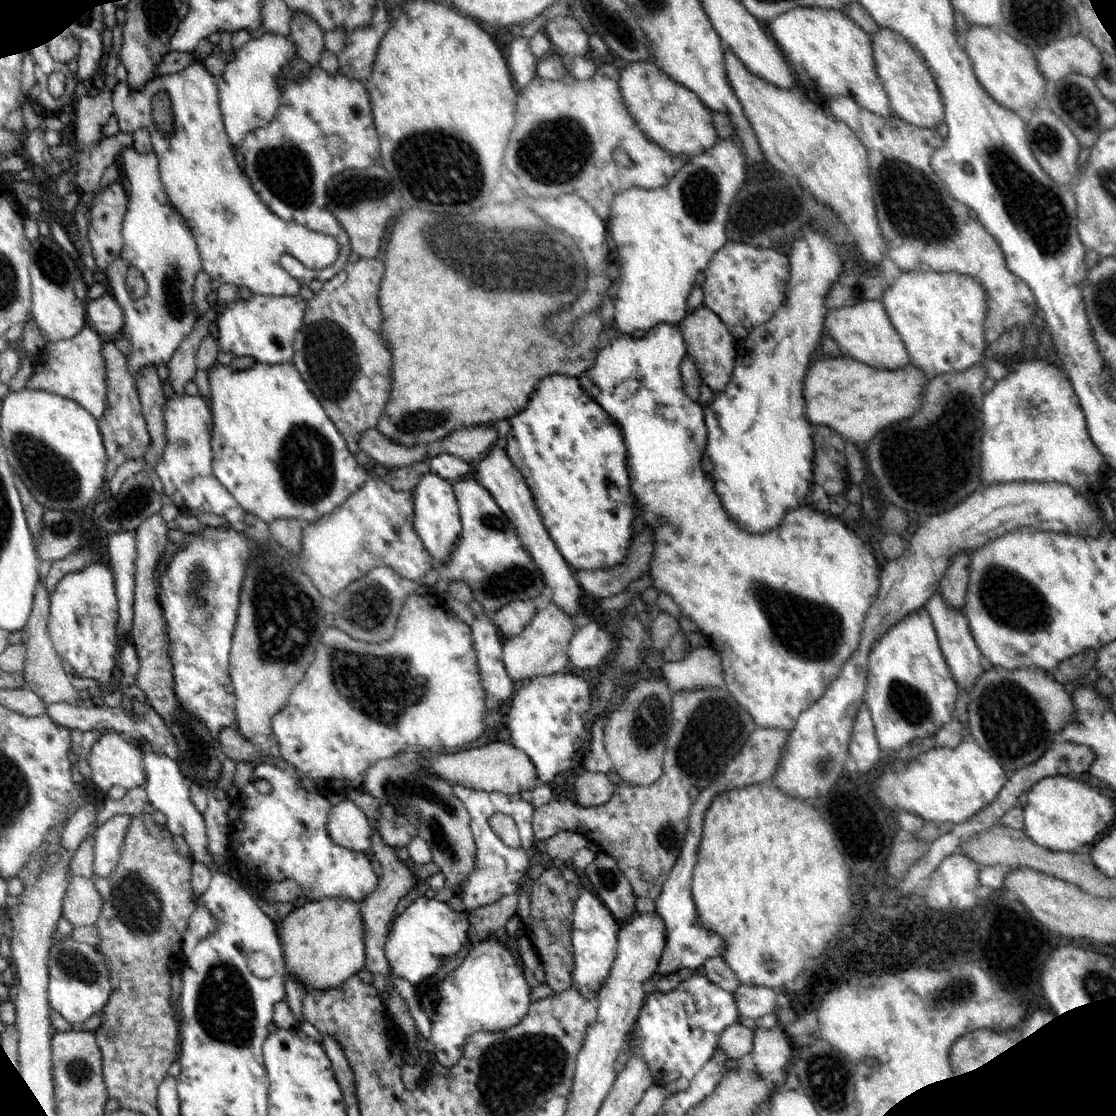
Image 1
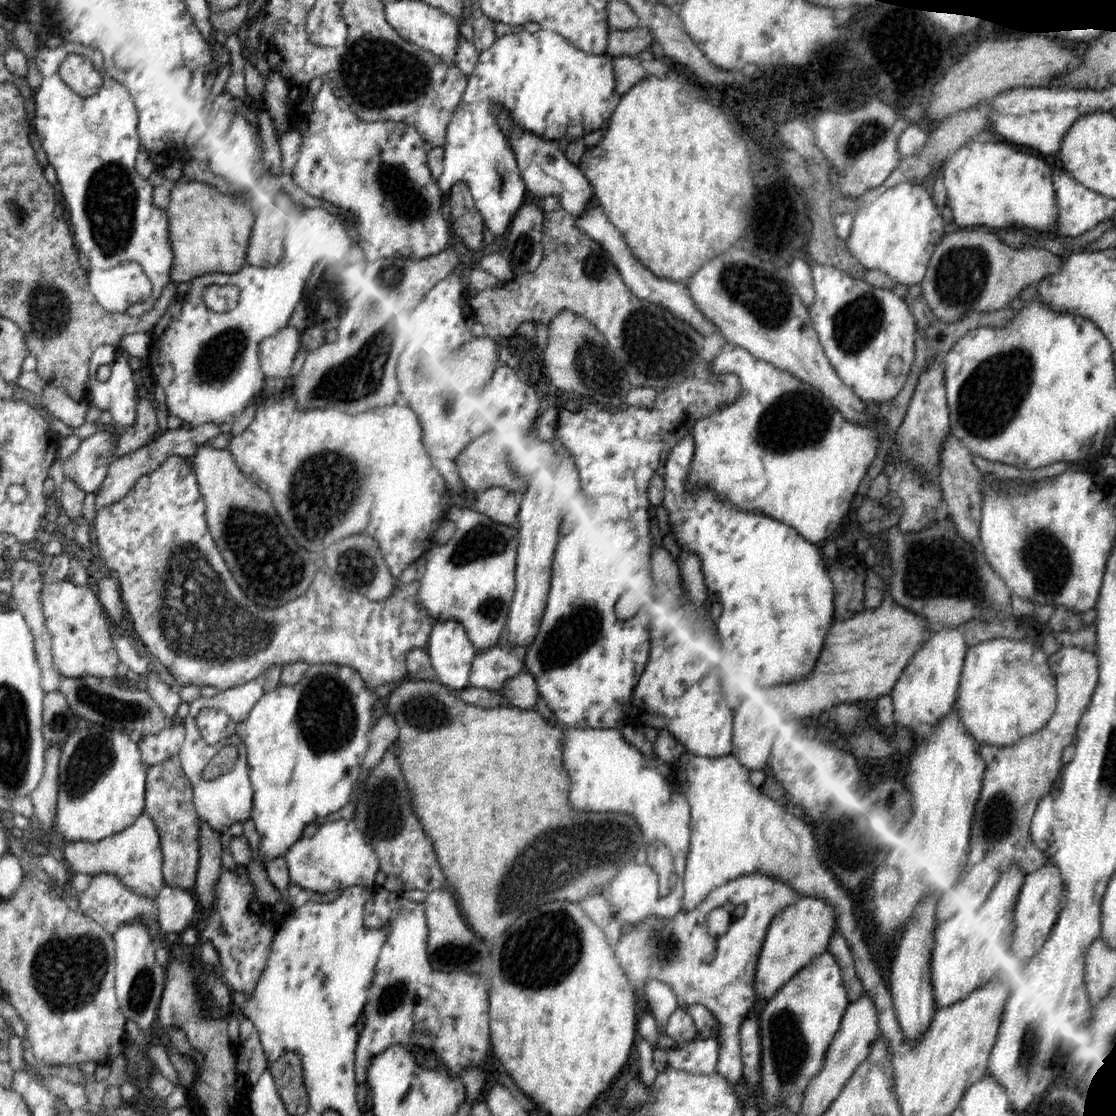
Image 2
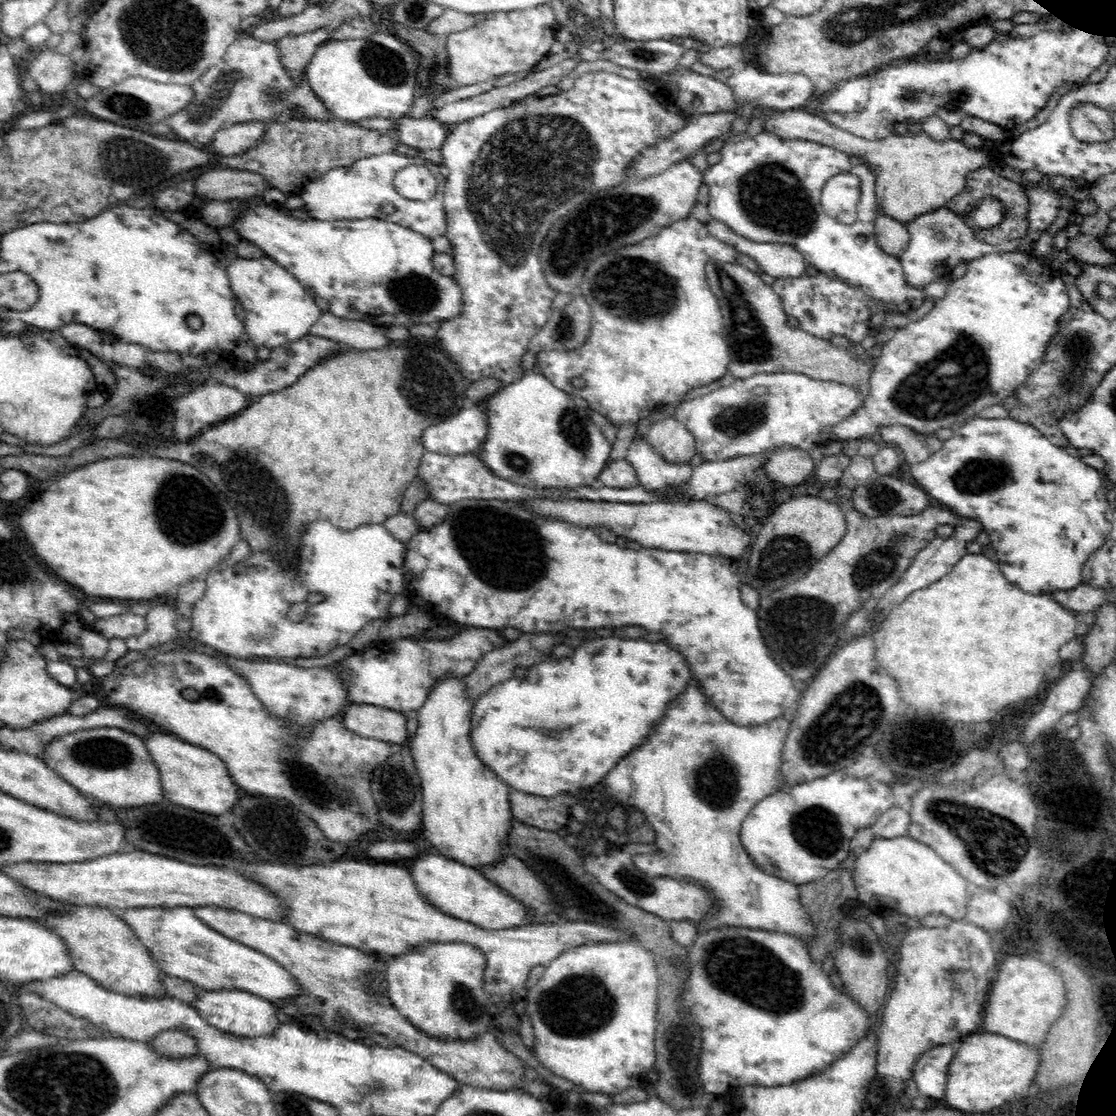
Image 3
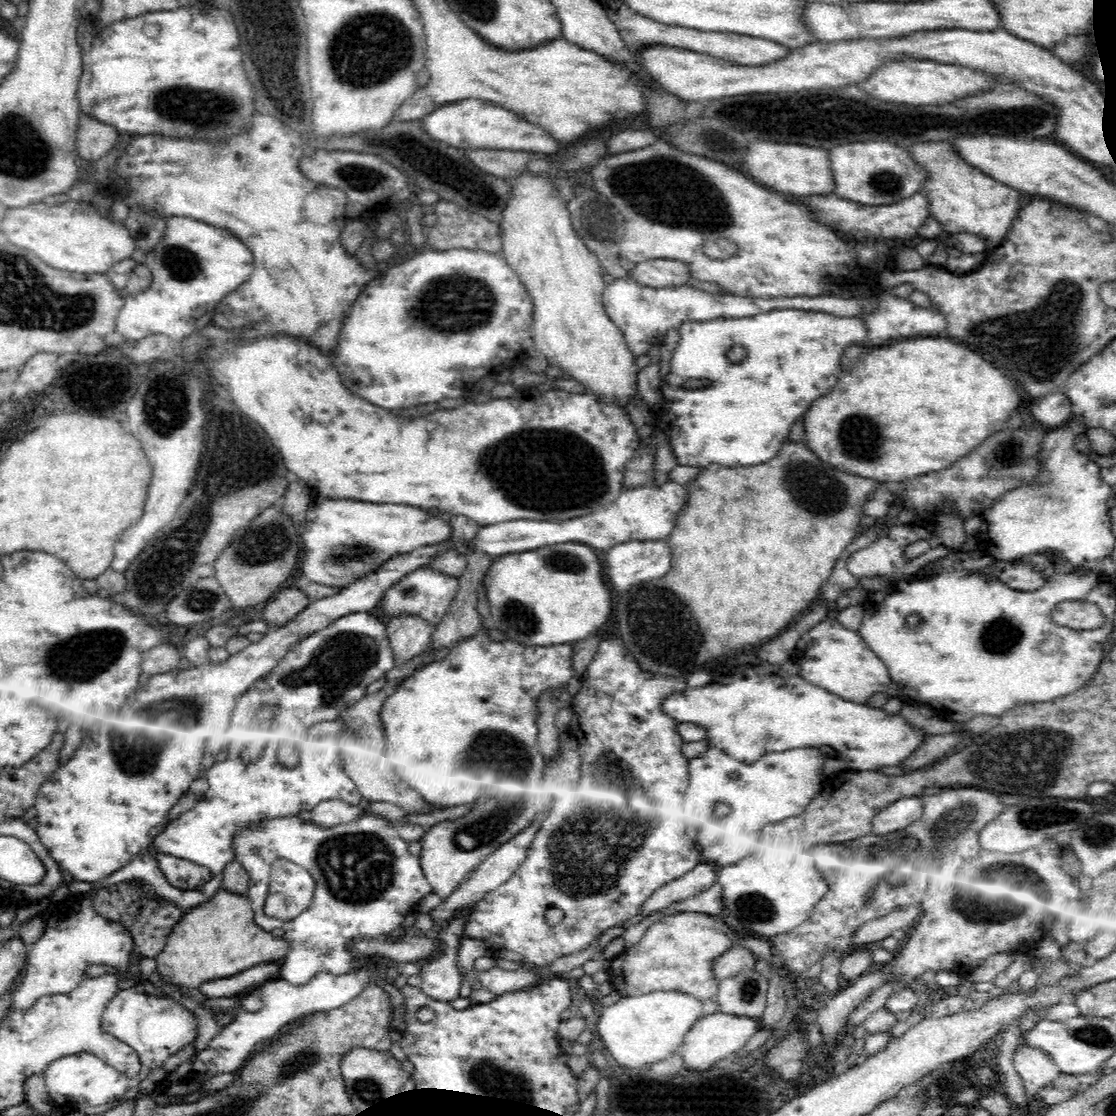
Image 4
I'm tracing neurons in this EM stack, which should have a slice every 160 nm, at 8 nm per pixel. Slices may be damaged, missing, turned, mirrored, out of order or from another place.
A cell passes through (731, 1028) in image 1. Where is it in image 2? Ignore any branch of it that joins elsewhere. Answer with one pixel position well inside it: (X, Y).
(629, 41)

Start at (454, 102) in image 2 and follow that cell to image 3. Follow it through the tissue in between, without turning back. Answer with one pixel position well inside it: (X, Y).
(1080, 352)

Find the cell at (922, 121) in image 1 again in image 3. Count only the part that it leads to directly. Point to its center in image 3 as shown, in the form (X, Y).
(239, 1012)

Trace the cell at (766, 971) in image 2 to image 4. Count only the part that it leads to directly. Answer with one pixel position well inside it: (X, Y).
(791, 169)

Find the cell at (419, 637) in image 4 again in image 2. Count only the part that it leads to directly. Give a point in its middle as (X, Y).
(482, 464)

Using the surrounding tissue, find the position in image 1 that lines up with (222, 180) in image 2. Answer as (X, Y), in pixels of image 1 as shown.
(337, 1004)

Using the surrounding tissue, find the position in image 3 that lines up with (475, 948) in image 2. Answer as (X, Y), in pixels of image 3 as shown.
(182, 443)

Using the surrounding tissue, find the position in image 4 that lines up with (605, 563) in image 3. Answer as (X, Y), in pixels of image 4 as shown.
(451, 480)

